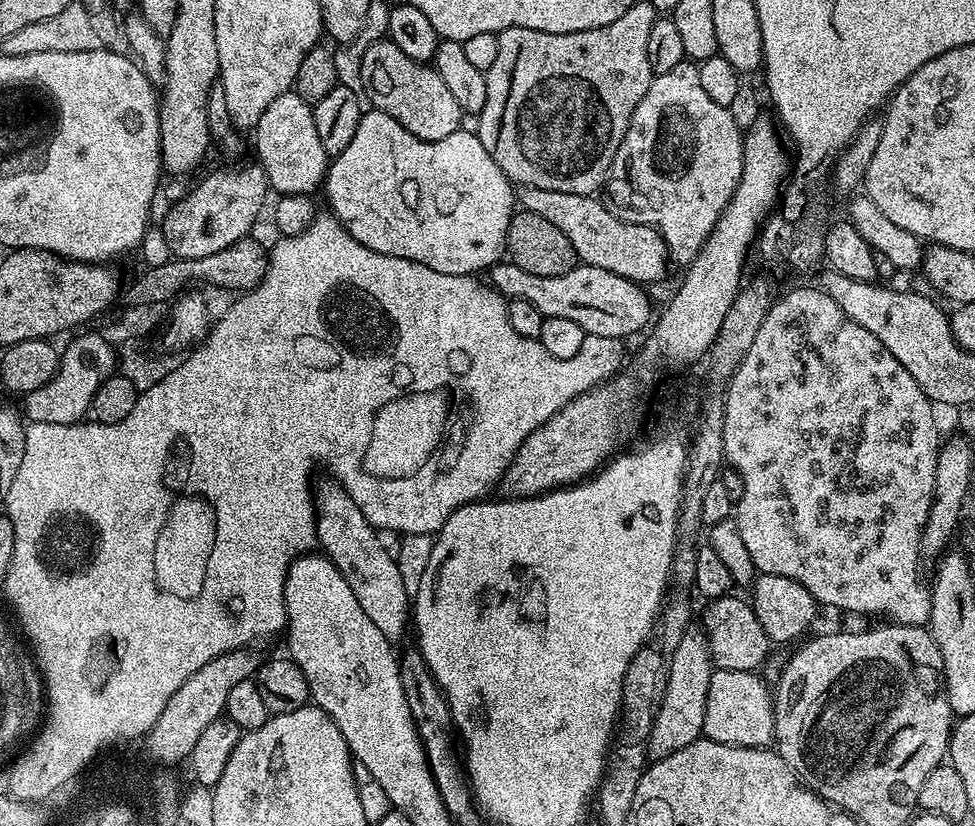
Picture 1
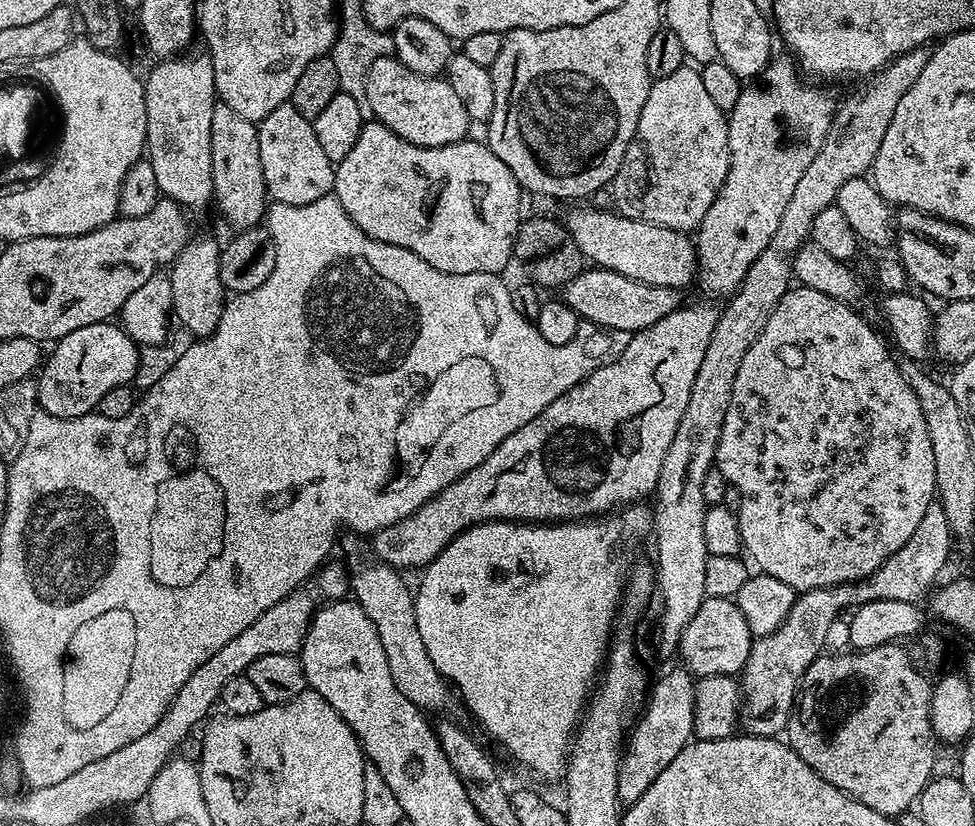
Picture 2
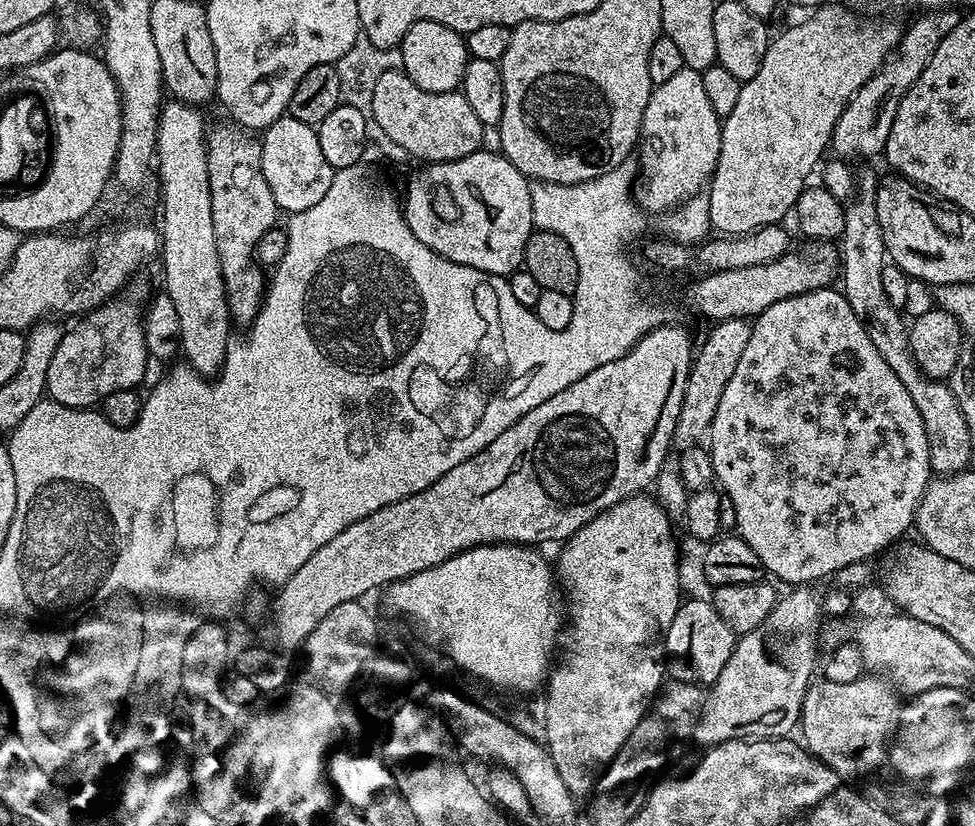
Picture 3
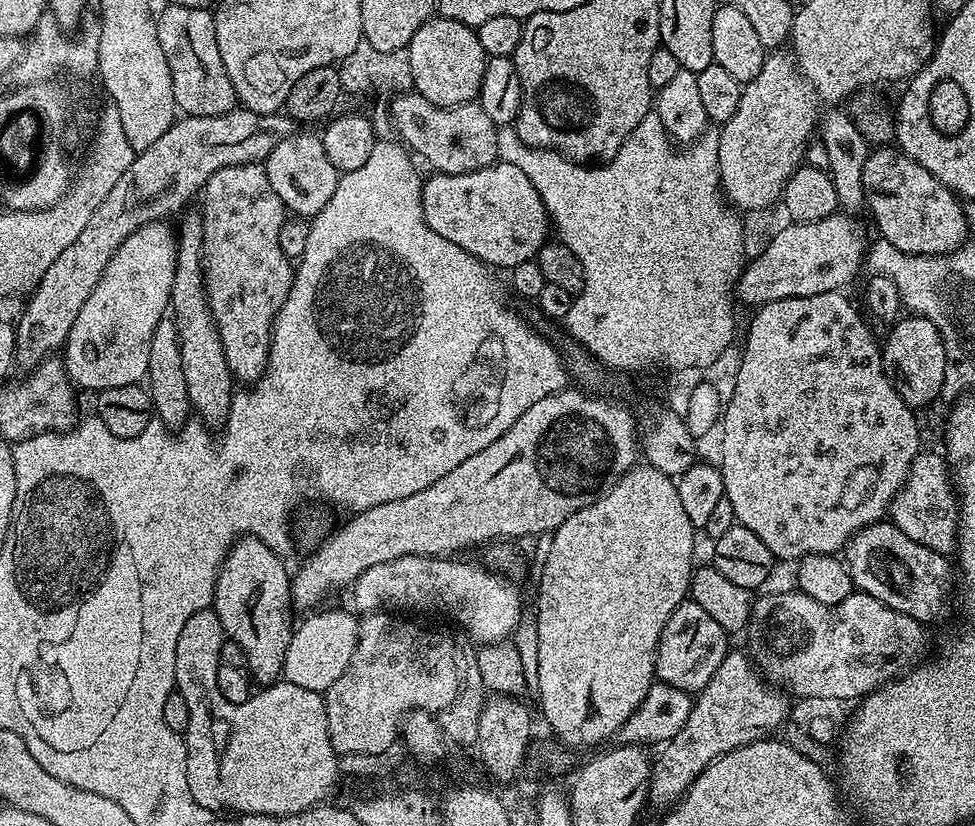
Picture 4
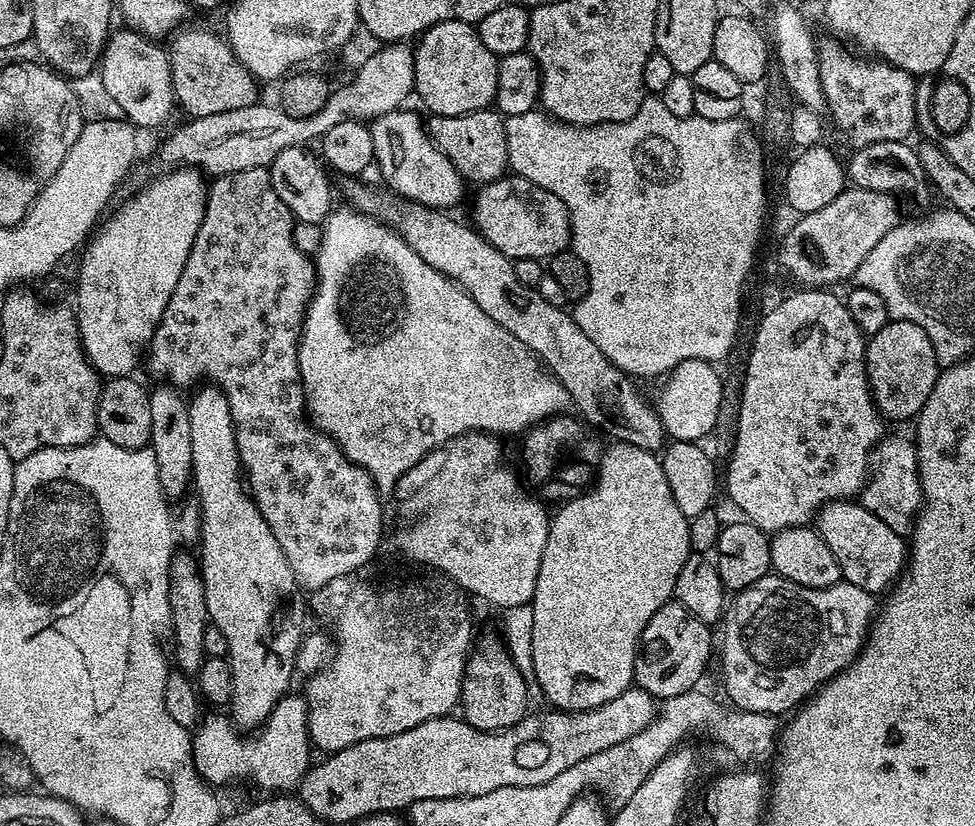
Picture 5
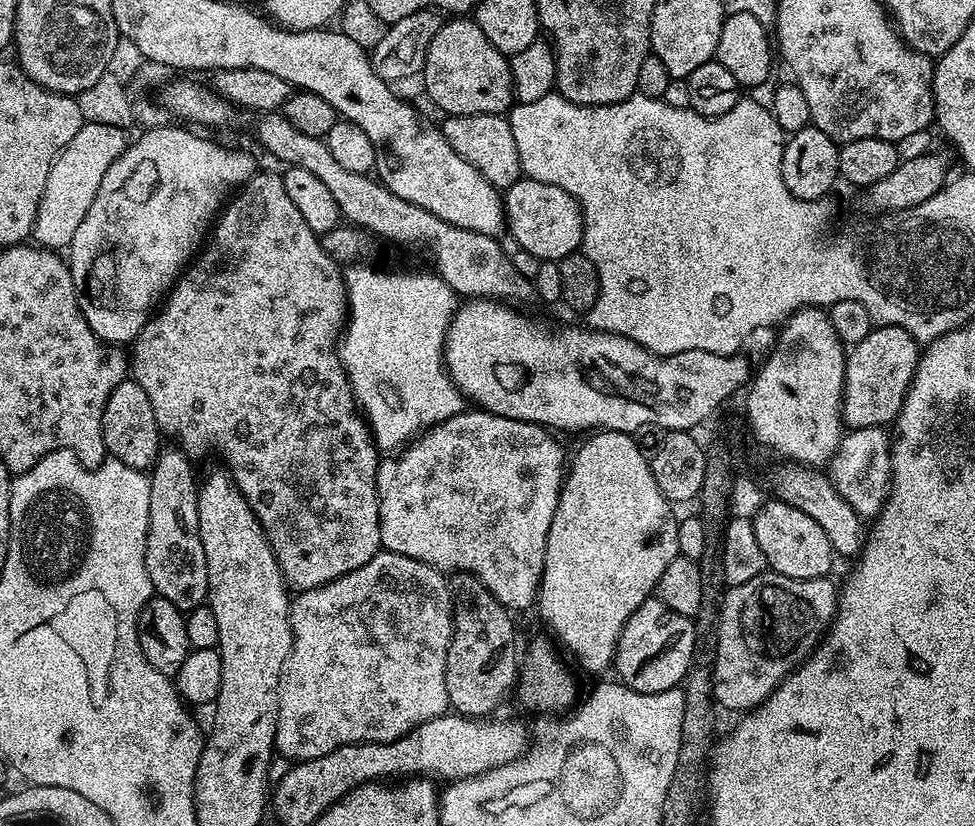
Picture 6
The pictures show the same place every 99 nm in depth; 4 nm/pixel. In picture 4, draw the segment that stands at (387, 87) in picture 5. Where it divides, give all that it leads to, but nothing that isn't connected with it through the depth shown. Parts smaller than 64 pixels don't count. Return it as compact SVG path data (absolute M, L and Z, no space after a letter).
M233 110L221 116L184 116L177 119L176 123L158 138L158 142L148 146L146 150L137 153L130 170L118 178L118 183L114 185L114 190L106 194L106 202L94 210L94 214L87 224L86 230L78 234L78 242L73 242L67 250L62 250L58 258L54 258L50 270L42 274L40 284L32 289L27 297L28 305L24 308L24 313L20 316L20 321L15 321L16 330L16 363L17 369L21 368L21 373L31 373L43 360L49 359L53 354L59 353L68 340L70 326L74 326L74 318L82 310L82 305L86 303L86 298L94 294L94 286L98 286L98 278L102 278L102 270L110 262L110 258L134 234L143 224L155 224L168 218L171 212L179 213L185 207L184 203L192 195L199 193L204 184L218 170L226 166L242 166L243 164L259 164L267 160L270 150L282 142L294 130L294 121L287 114L254 114L247 110Z

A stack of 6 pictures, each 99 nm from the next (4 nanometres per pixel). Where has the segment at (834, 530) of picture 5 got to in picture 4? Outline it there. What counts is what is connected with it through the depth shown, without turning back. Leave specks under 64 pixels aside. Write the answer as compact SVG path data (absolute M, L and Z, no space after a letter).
M881 522L858 530L844 545L842 556L853 585L870 594L870 598L878 598L878 602L890 606L890 610L898 610L925 626L947 614L948 583L954 580L949 557L943 552L930 551L914 542L914 538L906 538L898 526Z

